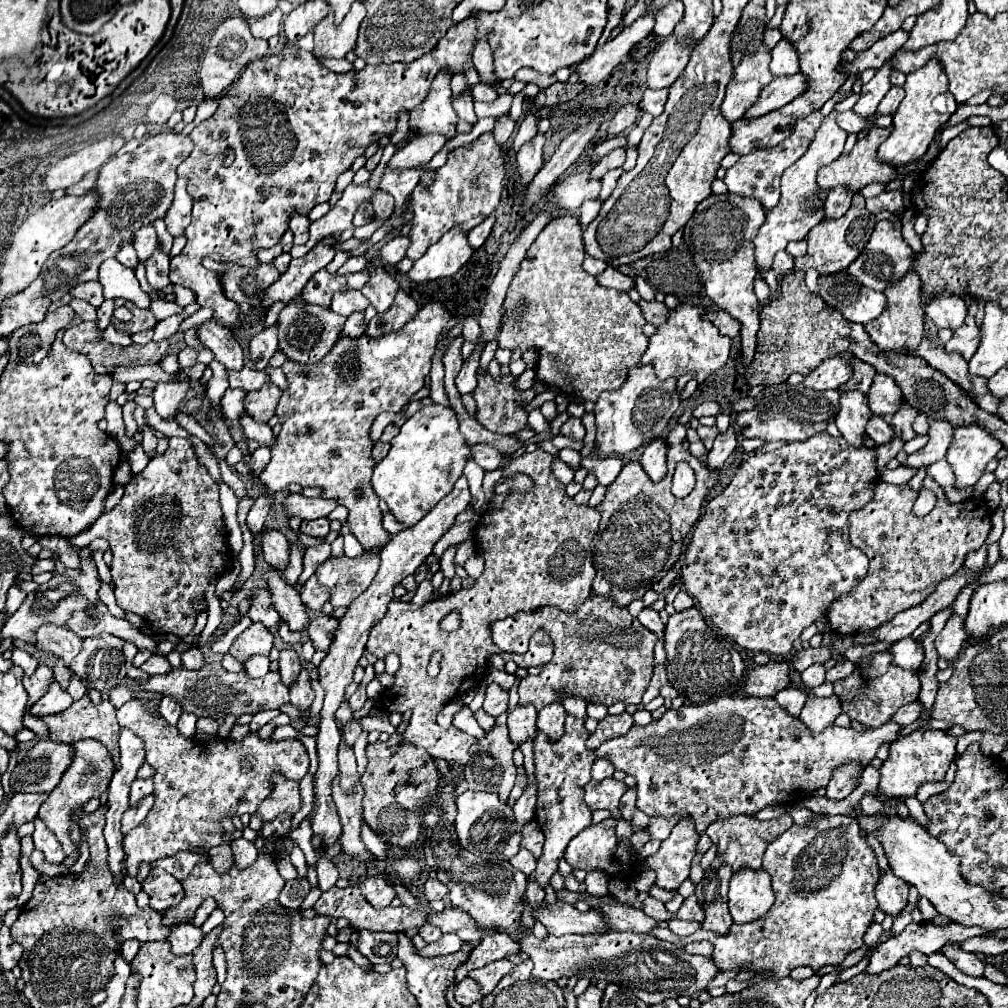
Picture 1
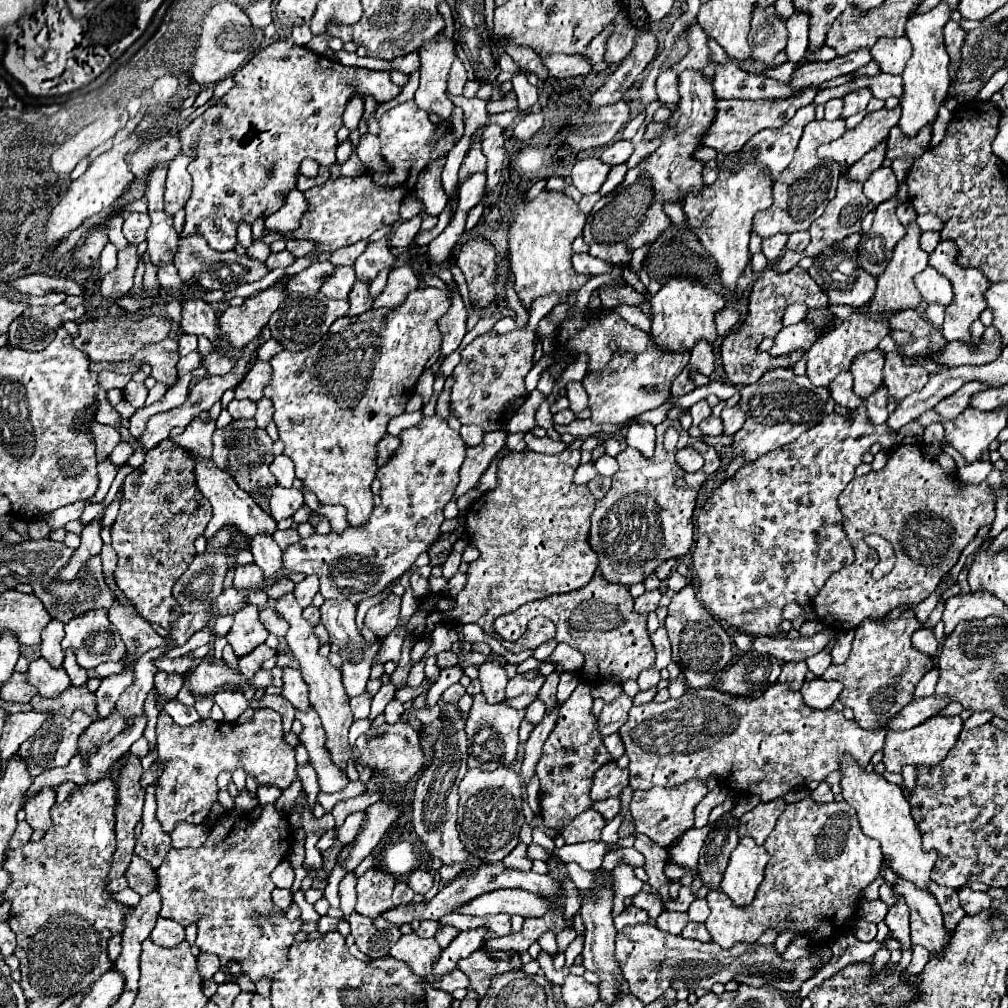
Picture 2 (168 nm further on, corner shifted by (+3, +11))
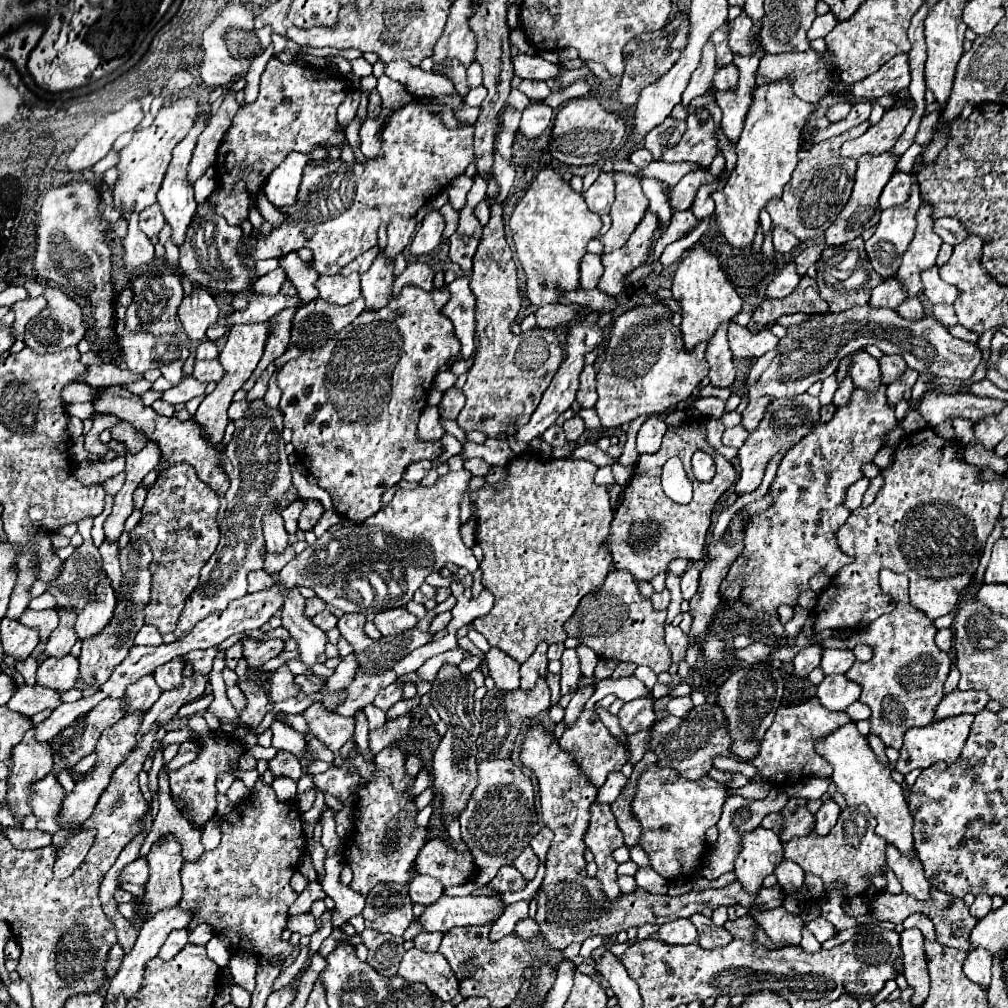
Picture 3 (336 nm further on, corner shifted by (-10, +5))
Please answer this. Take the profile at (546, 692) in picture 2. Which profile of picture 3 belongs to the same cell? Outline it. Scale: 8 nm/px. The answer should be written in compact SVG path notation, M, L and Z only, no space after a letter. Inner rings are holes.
M565 649L561 655L561 695L575 691L579 677L581 677L579 657L575 649Z

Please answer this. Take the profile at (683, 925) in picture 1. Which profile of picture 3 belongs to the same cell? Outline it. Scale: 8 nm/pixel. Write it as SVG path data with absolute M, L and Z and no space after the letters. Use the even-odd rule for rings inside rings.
M675 919L657 931L657 939L667 945L689 945L697 941L697 931L689 919Z

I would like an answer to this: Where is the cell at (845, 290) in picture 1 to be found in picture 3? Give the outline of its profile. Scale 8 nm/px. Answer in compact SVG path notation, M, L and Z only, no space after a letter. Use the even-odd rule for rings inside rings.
M857 237L851 243L839 245L839 247L825 247L823 255L817 263L817 287L819 287L819 295L823 301L827 301L829 311L831 313L841 313L847 311L855 305L867 305L871 291L883 281L881 275L877 275L865 255L865 247L863 247L863 239Z

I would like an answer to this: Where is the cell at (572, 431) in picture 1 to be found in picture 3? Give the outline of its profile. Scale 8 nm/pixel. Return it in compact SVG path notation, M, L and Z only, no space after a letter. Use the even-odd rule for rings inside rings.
M579 415L571 417L569 421L563 423L563 431L565 431L565 437L567 441L577 441L579 435L585 431L585 425L583 425L583 419Z

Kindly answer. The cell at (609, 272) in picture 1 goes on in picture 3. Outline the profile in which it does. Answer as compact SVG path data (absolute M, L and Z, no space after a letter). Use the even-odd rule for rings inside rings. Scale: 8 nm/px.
M585 253L585 257L581 259L581 267L579 267L579 285L583 289L593 289L597 287L597 281L603 275L603 263L599 255L593 253Z

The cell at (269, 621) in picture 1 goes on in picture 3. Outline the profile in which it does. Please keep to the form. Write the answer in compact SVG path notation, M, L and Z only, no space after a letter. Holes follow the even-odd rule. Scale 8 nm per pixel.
M263 569L259 571L251 571L249 573L249 593L255 593L255 591L263 591L263 589L271 589L273 587L273 579L269 573L265 573Z

